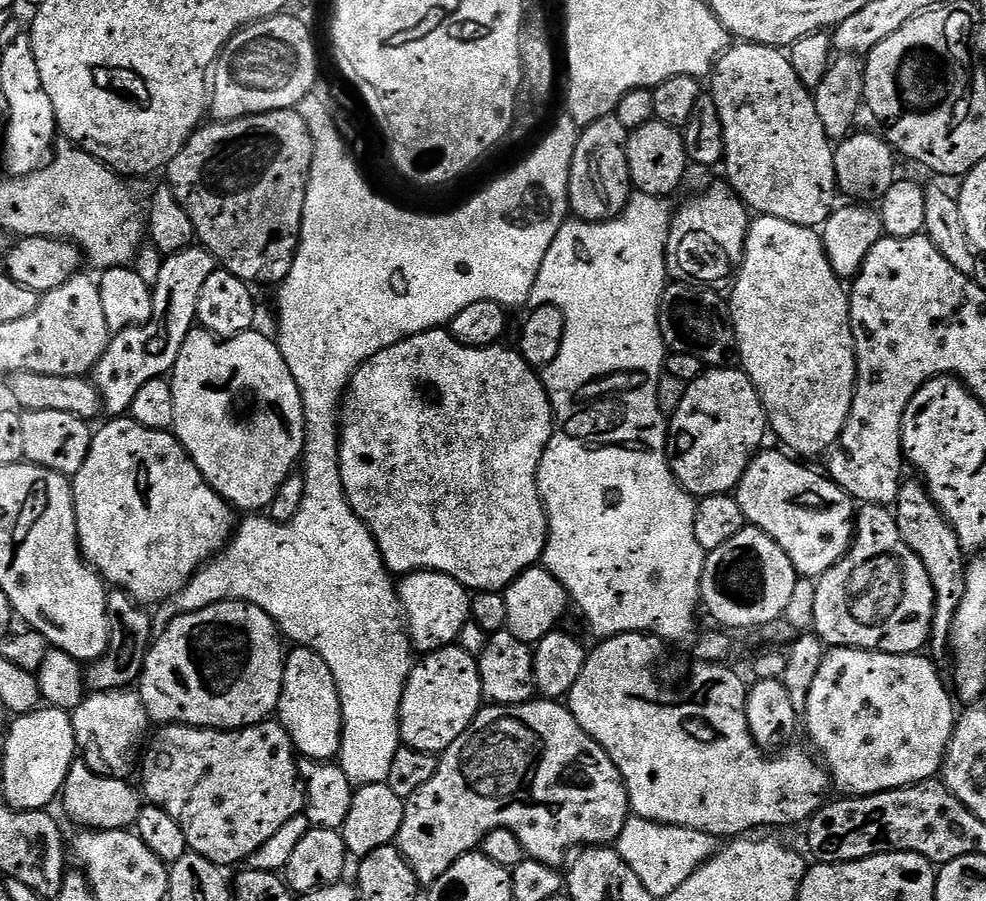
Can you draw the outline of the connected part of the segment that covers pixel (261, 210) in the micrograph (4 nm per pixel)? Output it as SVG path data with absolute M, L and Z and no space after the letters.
M296 110L263 112L261 116L244 116L241 120L205 123L197 128L196 133L188 139L187 146L168 163L166 169L167 187L172 189L174 198L186 210L186 214L196 231L195 239L198 241L199 247L206 249L216 259L217 265L223 271L248 281L249 285L252 286L257 286L256 284L273 284L273 286L283 284L290 274L290 266L294 266L296 252L300 248L300 227L304 221L304 203L308 189L308 175L312 169L312 159L314 158L314 142L310 138L309 121L304 116L300 117L298 113L299 111Z

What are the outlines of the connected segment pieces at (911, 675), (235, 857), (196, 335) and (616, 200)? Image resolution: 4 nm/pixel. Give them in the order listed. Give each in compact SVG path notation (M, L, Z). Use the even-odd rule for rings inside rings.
M832 648L825 651L818 674L810 685L809 696L806 698L806 708L802 715L802 724L808 727L808 740L813 744L815 755L822 761L822 767L828 773L831 787L845 797L873 796L879 792L890 792L894 788L909 788L911 784L921 784L923 780L931 780L941 771L944 762L944 752L952 741L952 732L956 729L958 708L952 705L953 693L944 685L939 672L924 654L899 656L885 652L871 652L865 648Z
M275 719L235 730L169 724L159 731L142 752L143 799L164 808L182 826L189 849L202 858L221 866L245 863L262 842L305 811L298 753Z
M193 327L186 342L182 342L182 350L178 350L178 362L170 373L170 383L174 394L174 422L176 423L174 435L176 439L186 449L194 466L198 466L204 481L223 500L228 501L233 509L239 510L241 513L244 511L244 514L260 514L271 509L276 492L282 486L282 482L286 482L286 478L297 471L304 455L304 407L302 406L302 396L294 382L294 374L290 374L290 366L286 366L286 362L282 358L279 343L273 337L271 340L268 336L259 336L258 332L253 330L229 340L221 340L202 327Z
M611 115L587 125L577 135L568 179L568 206L575 219L600 224L604 220L623 216L628 198L634 192L624 149L628 145L628 133L629 129Z

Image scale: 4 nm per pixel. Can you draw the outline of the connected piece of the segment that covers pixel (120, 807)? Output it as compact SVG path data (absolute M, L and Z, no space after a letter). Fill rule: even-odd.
M83 762L72 765L62 791L64 812L79 827L97 832L123 832L136 823L142 807L142 796L128 785L127 779L102 777Z

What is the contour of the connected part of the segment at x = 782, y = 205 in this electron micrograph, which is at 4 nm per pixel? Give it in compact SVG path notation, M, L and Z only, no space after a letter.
M736 42L717 59L711 73L710 95L718 106L724 131L722 168L728 171L727 183L753 213L782 218L794 226L819 229L833 214L837 203L833 141L822 130L813 93L799 80L789 57L779 48Z

